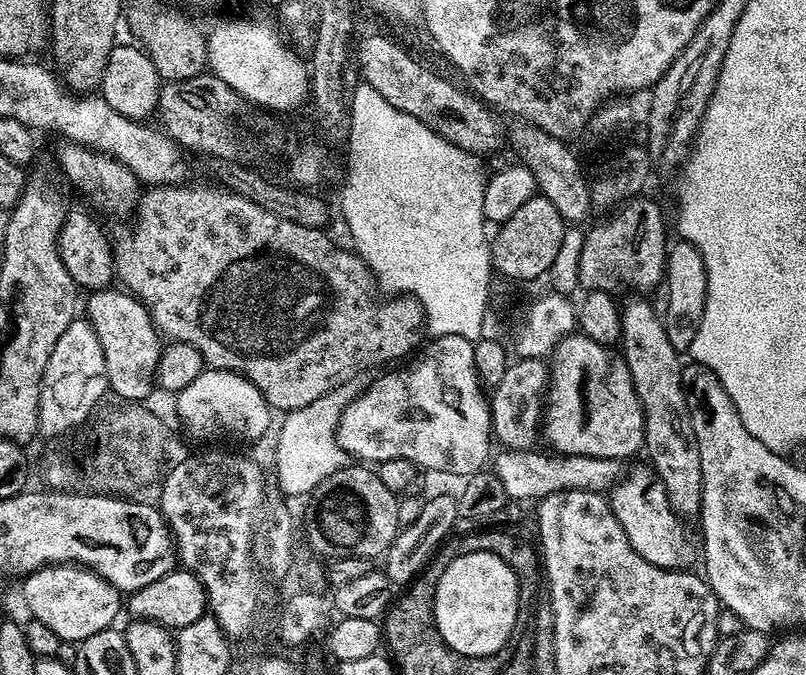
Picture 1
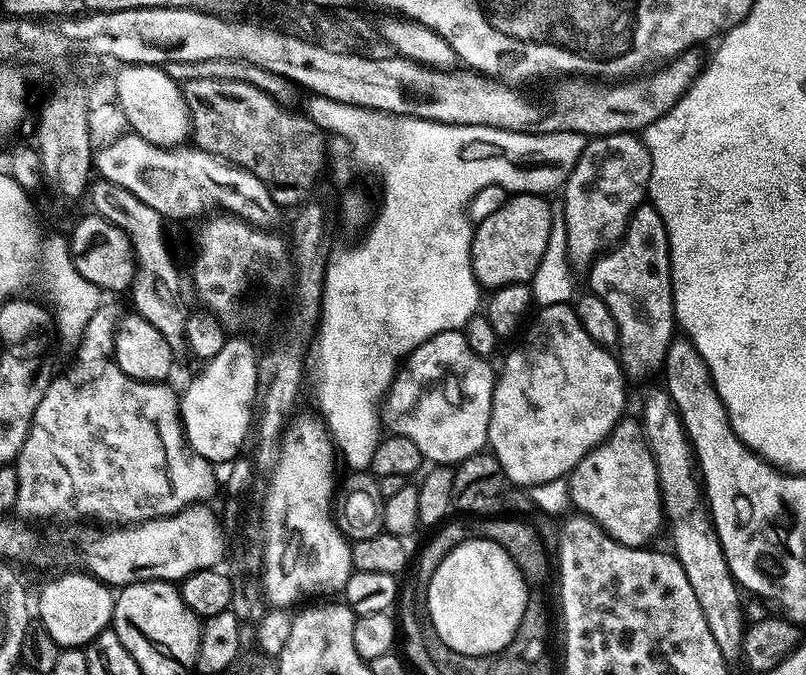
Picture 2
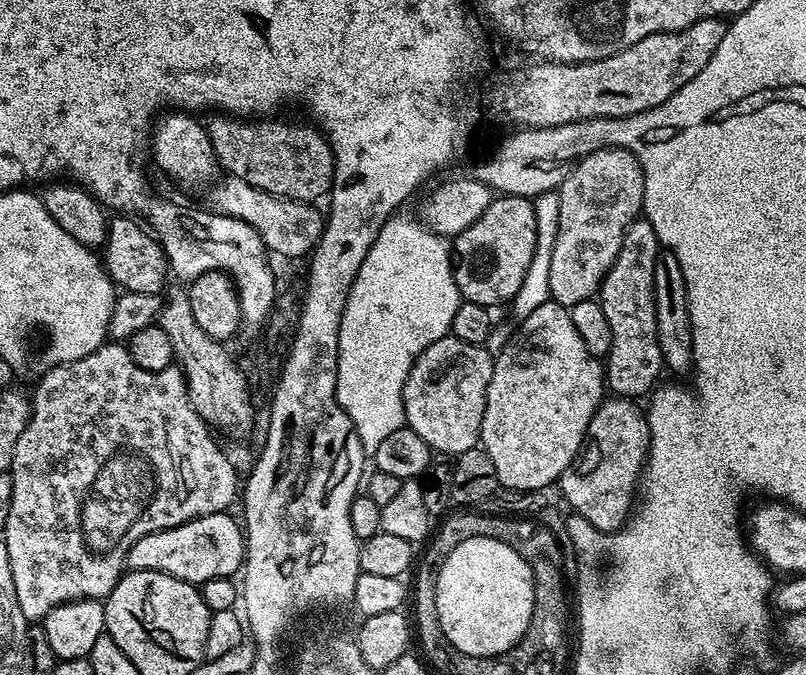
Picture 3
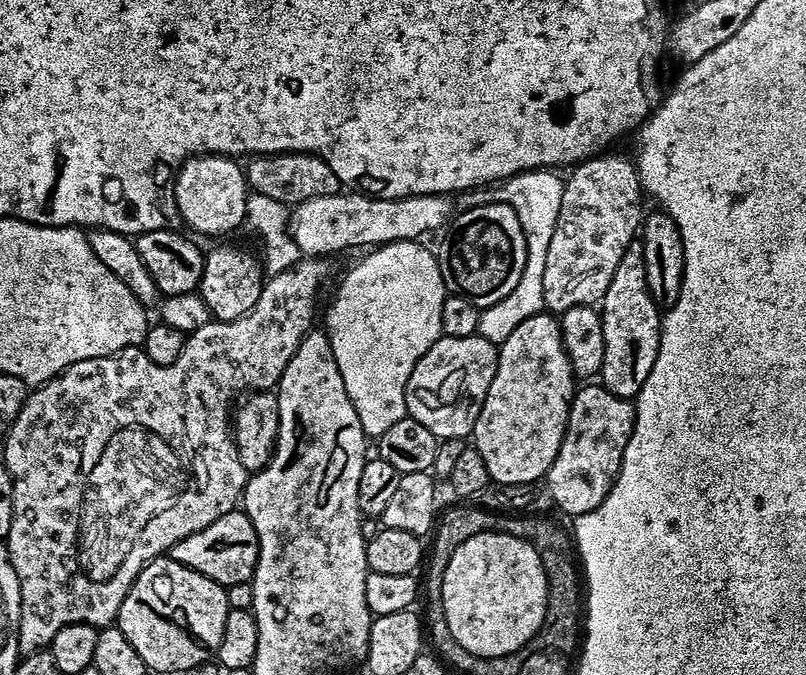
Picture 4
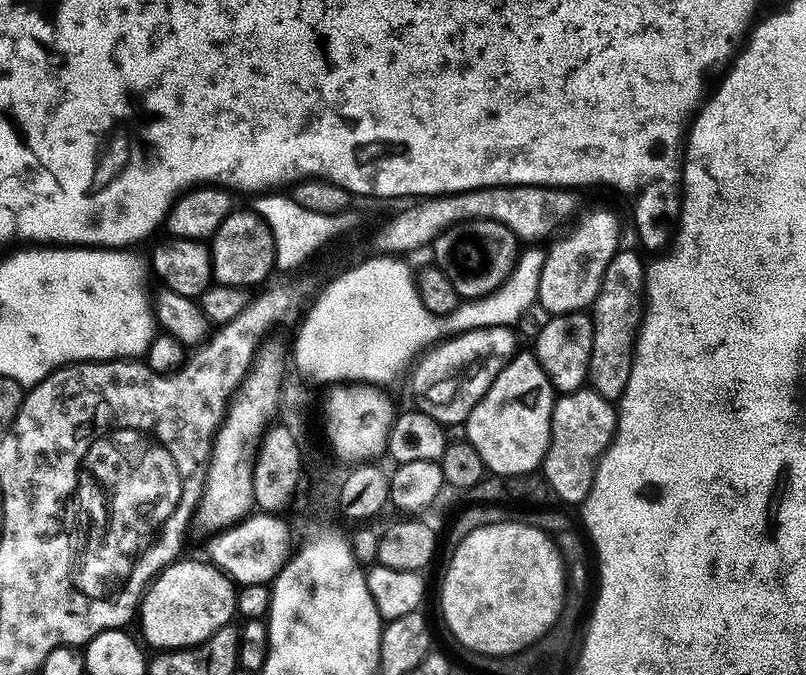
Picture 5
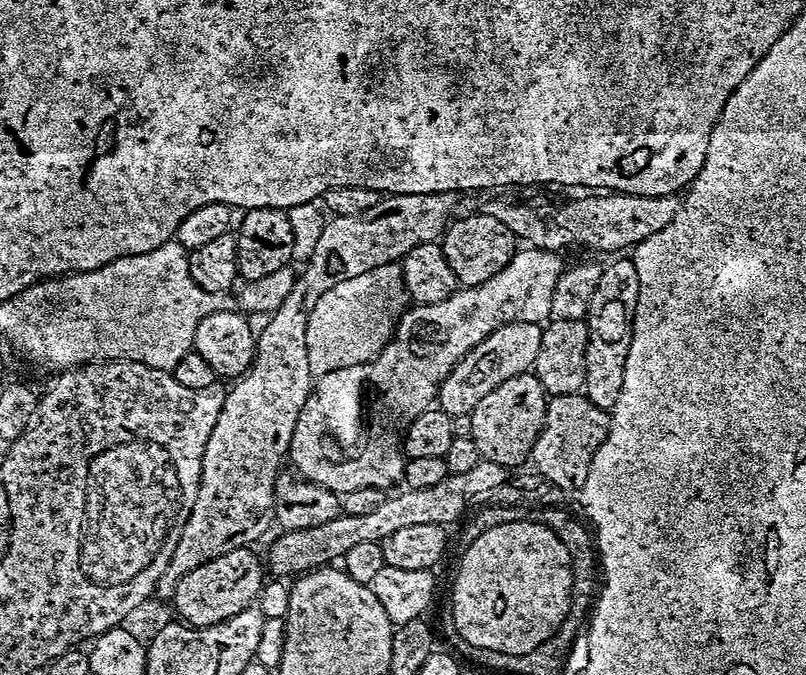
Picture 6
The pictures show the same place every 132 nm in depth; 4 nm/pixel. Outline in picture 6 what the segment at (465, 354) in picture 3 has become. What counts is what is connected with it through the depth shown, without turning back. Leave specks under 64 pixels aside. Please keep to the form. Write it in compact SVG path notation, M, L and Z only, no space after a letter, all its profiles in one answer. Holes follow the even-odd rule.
M514 322L494 330L478 346L471 348L464 357L446 374L438 389L438 407L452 417L470 414L474 406L494 386L502 386L506 378L514 378L518 374L529 371L538 358L538 346L542 346L543 327L530 322Z

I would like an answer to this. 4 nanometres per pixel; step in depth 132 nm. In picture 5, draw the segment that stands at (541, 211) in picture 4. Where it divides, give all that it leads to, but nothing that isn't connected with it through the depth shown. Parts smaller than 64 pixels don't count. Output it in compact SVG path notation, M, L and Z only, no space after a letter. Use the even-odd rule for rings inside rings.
M528 246L517 255L516 265L502 286L490 295L478 299L461 301L449 314L435 314L428 310L432 320L448 320L448 328L452 328L452 336L460 336L474 329L513 327L515 323L539 301L538 285L541 281L542 268L545 266L546 250L540 246Z

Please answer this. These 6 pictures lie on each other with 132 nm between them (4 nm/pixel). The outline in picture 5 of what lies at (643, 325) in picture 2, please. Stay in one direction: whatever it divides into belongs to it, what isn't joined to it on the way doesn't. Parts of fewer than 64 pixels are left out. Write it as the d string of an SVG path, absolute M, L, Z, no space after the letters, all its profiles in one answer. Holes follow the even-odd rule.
M621 250L614 254L614 258L610 258L610 266L606 266L606 274L602 274L600 293L590 306L594 346L590 354L587 383L592 391L613 402L619 401L620 395L626 390L626 382L630 382L636 338L640 334L640 324L644 321L646 264L640 261L641 253L637 252Z

